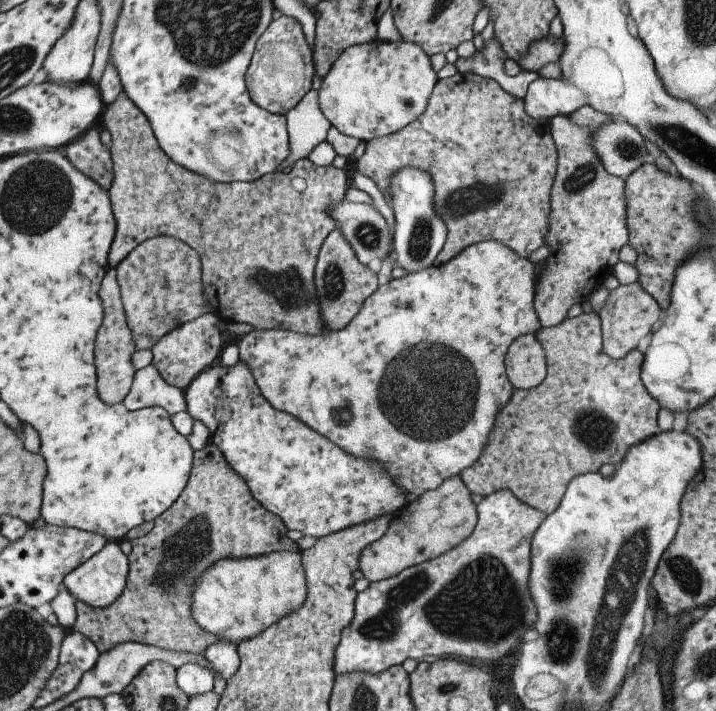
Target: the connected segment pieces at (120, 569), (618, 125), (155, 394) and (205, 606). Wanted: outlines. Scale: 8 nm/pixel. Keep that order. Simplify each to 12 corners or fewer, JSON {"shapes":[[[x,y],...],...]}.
{"shapes":[[[117,541],[63,578],[78,601],[103,609],[127,586]],[[622,118],[594,129],[591,145],[611,175],[651,161],[645,138]],[[151,364],[138,369],[123,405],[187,412],[185,391]],[[292,546],[226,558],[195,585],[191,614],[240,644],[301,607]]]}

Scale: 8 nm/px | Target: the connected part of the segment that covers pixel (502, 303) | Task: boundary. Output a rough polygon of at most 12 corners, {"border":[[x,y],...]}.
{"border":[[498,241],[342,330],[252,329],[275,409],[412,494],[478,460],[541,327]]}

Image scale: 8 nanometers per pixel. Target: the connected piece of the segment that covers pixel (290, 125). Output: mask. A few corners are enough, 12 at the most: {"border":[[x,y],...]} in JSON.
{"border":[[310,90],[286,114],[290,154],[276,171],[308,157],[330,121]]}

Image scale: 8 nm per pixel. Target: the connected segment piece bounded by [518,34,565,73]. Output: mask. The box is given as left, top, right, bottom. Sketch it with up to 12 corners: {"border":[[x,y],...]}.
{"border":[[550,34],[532,43],[519,61],[524,70],[539,72],[559,62],[565,41]]}

